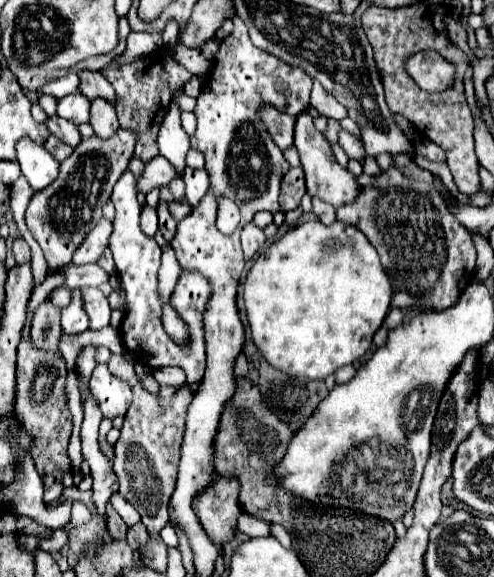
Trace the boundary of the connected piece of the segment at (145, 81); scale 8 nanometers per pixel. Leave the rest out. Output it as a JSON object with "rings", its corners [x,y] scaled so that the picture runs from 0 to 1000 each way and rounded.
{"rings":[[[326,81],[302,95],[285,95],[277,106],[257,109],[257,113],[225,109],[221,116],[209,116],[204,127],[233,151],[233,161],[237,161],[233,189],[237,189],[245,220],[261,224],[277,234],[273,272],[281,272],[294,282],[306,279],[310,272],[322,269],[318,227],[338,199],[342,175],[346,175],[354,154],[387,137],[387,127],[354,106],[350,88],[338,81]]]}

